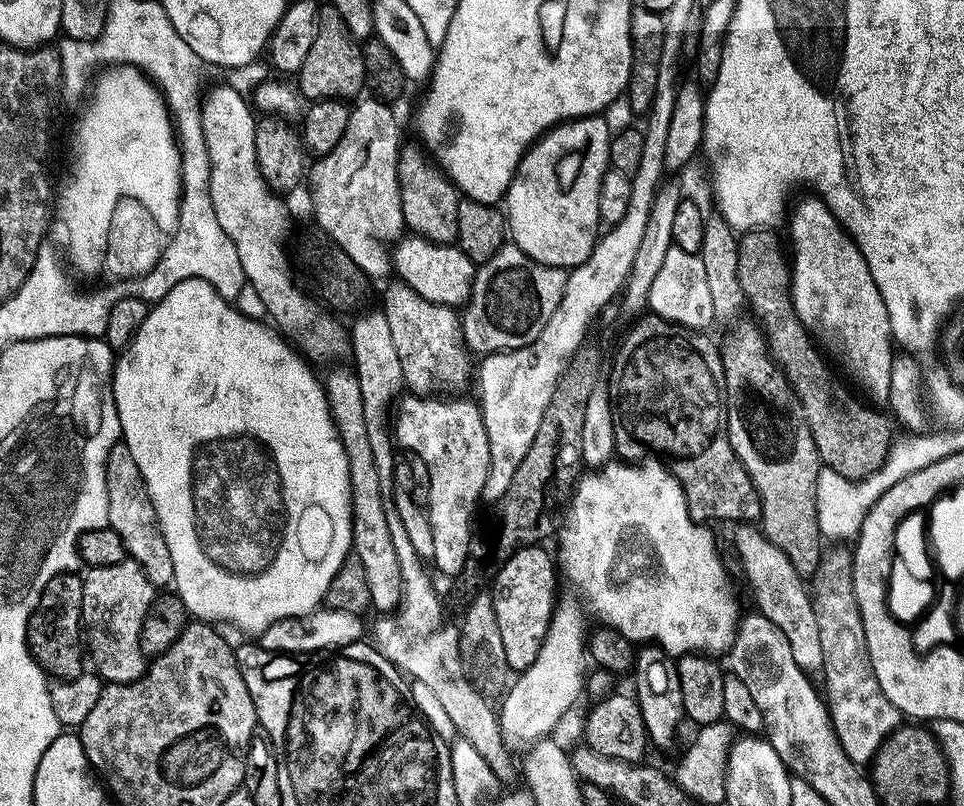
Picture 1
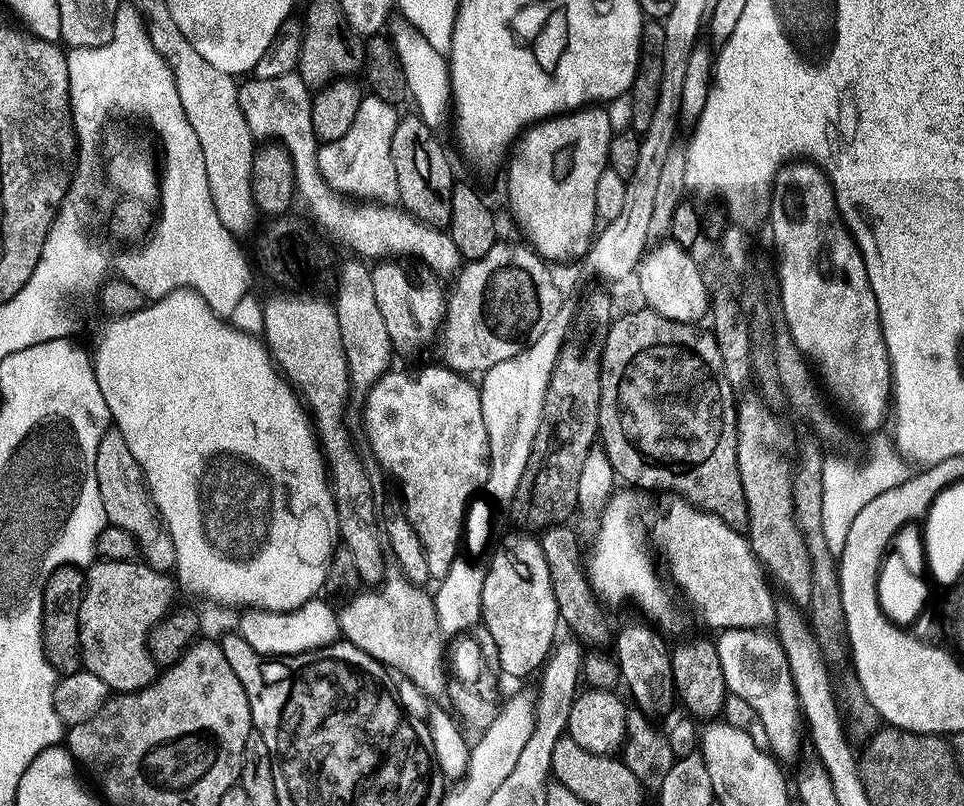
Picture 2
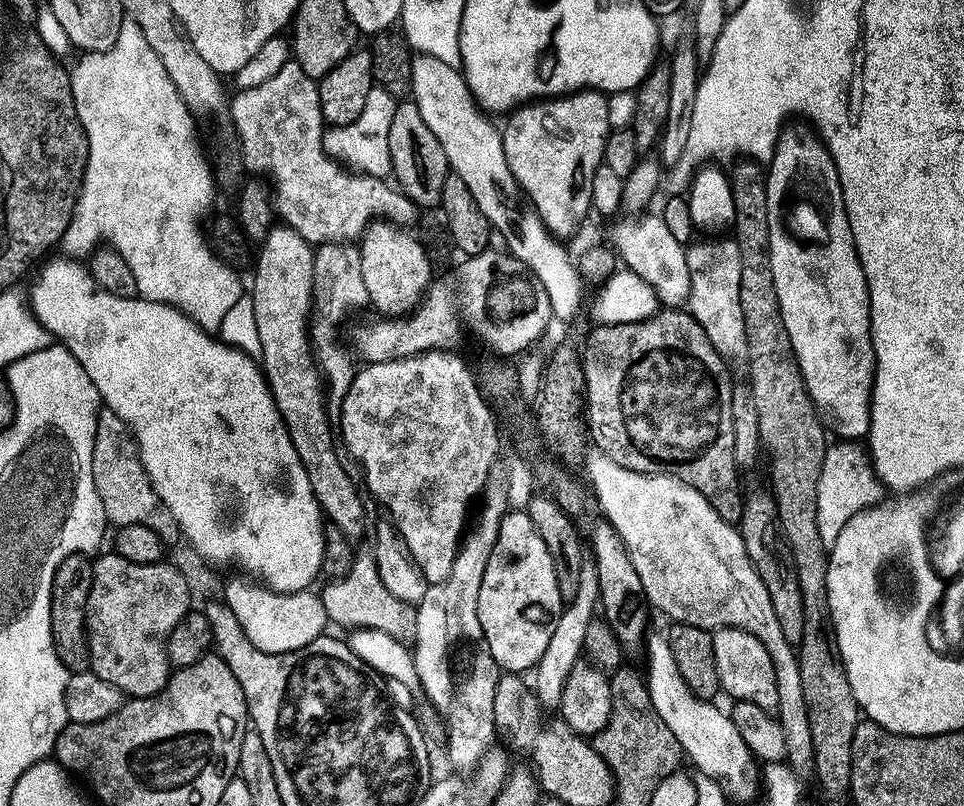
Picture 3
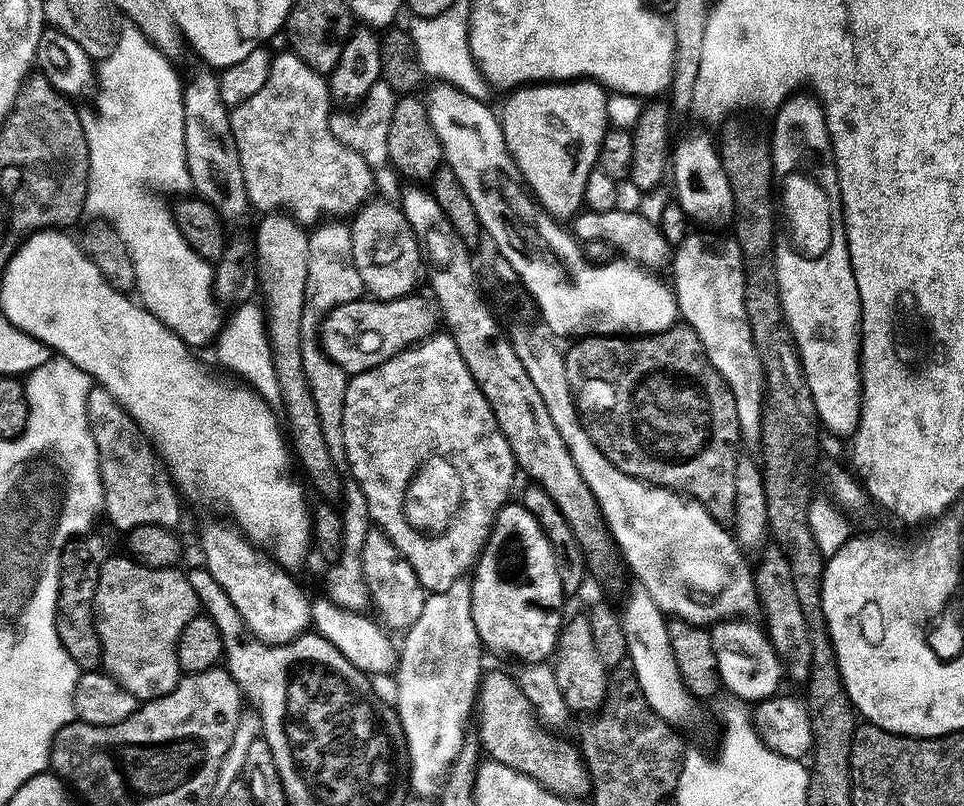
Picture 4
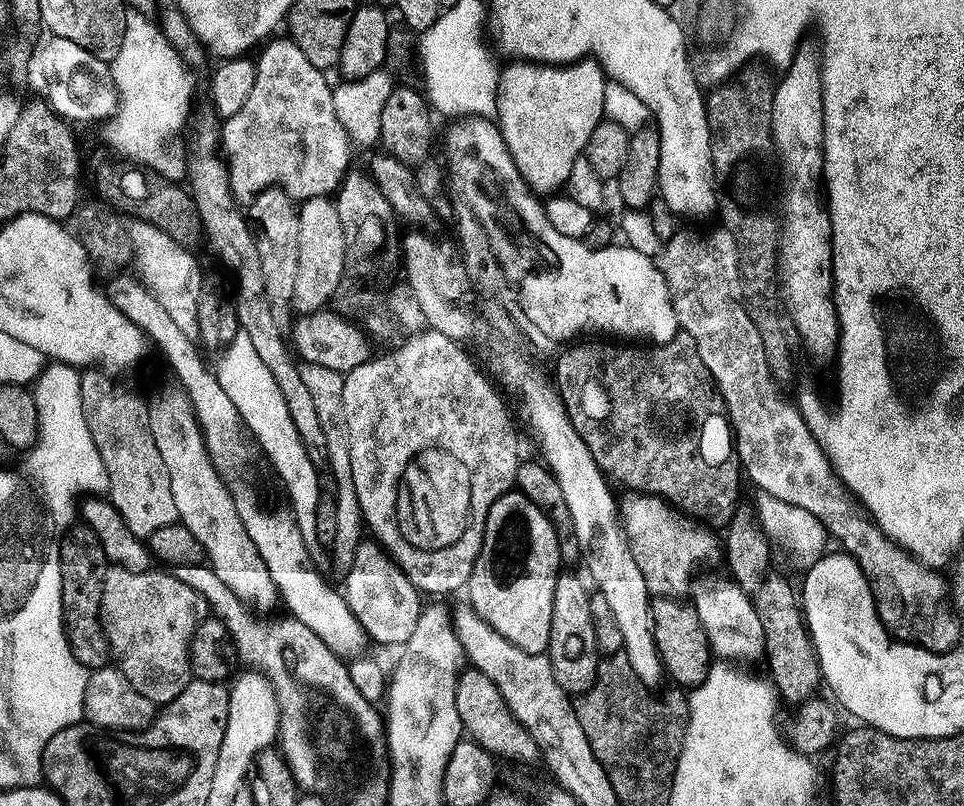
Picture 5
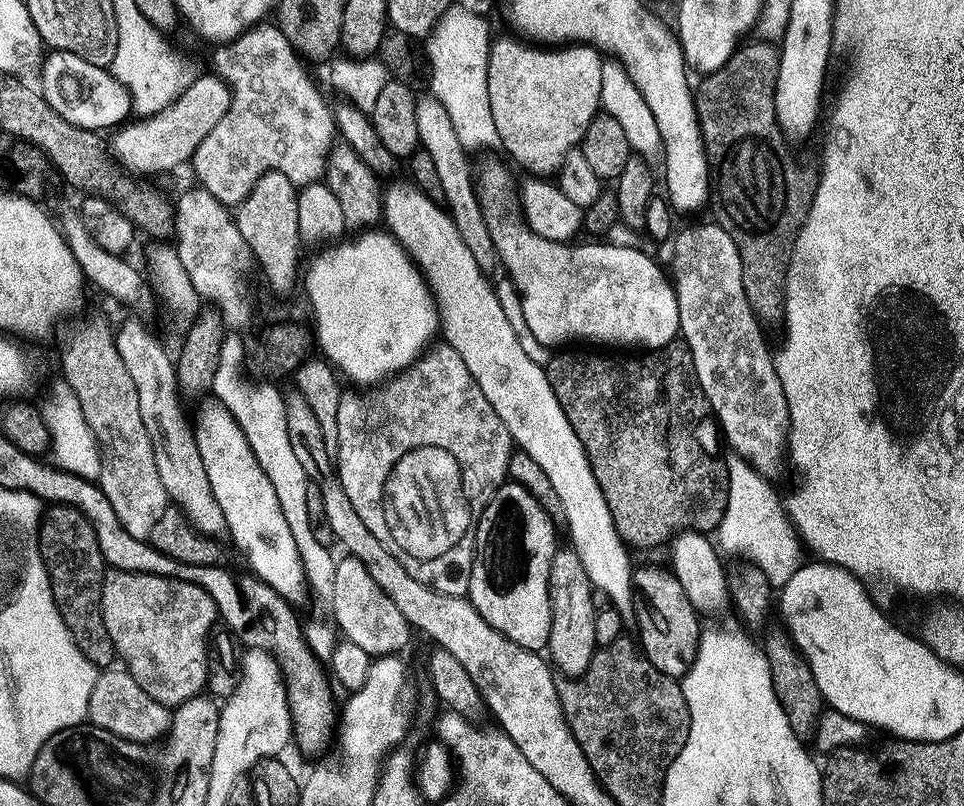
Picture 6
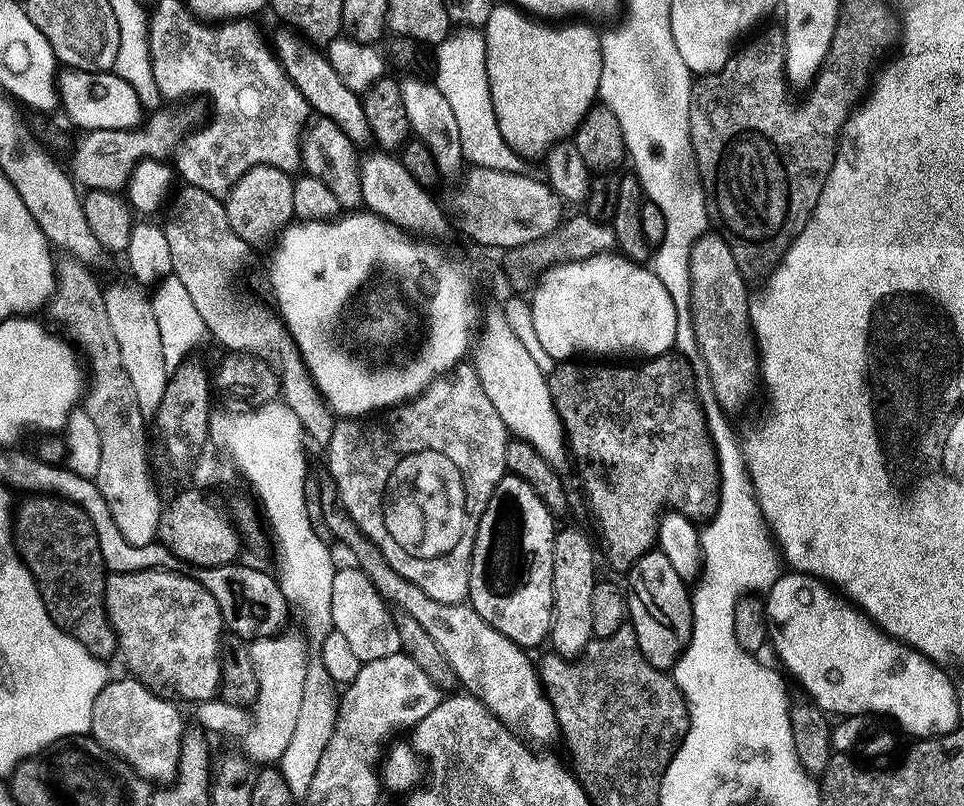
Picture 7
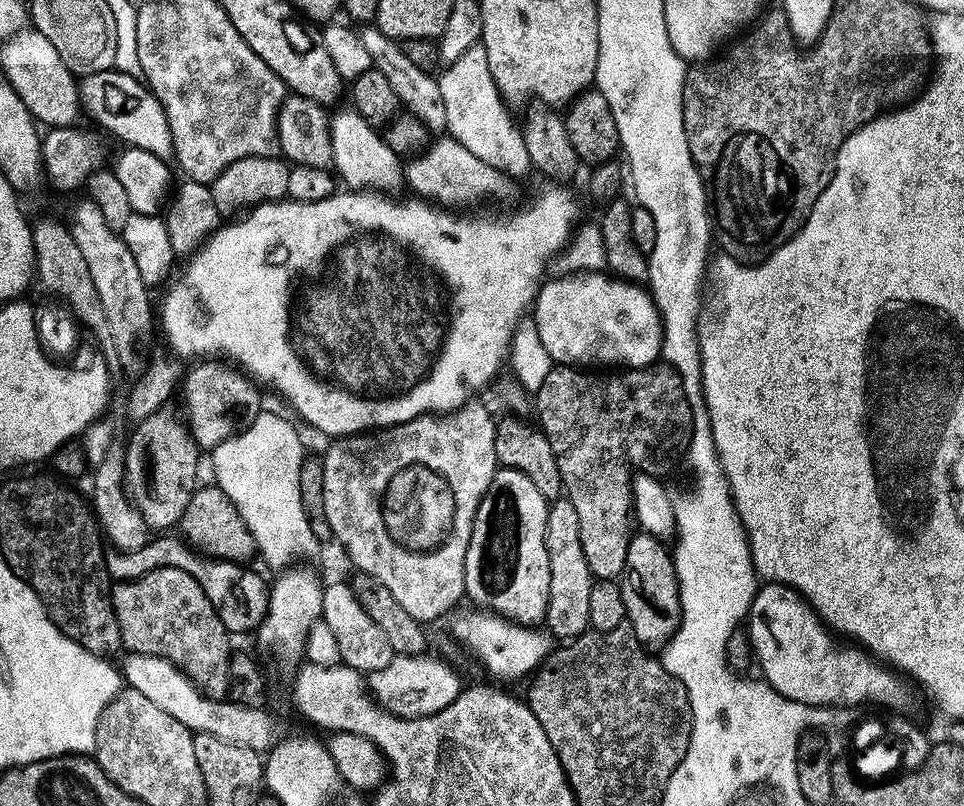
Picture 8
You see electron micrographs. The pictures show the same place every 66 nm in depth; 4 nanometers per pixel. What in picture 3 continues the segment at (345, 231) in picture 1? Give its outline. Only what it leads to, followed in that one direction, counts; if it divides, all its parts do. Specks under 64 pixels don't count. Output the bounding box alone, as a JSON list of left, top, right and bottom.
[324,86,397,177]

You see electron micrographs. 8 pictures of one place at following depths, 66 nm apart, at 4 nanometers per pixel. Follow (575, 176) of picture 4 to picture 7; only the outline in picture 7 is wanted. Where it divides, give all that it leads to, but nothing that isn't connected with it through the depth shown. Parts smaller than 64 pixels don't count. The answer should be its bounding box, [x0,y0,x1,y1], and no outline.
[483,3,602,158]

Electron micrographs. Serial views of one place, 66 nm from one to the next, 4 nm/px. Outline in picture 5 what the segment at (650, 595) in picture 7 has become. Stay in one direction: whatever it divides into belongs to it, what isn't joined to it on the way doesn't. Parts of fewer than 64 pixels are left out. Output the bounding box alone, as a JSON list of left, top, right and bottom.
[651,596,714,690]

